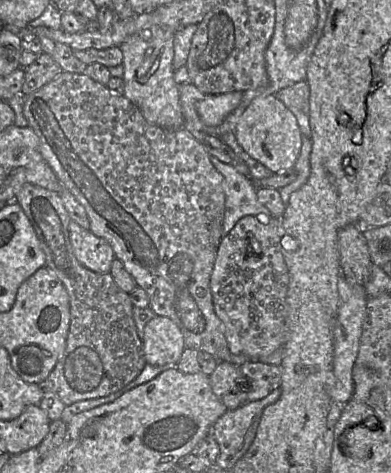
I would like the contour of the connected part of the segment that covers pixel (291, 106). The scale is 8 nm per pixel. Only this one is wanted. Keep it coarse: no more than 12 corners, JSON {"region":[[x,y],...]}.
{"region":[[301,81],[276,97],[294,114],[301,134],[311,138],[310,87]]}

